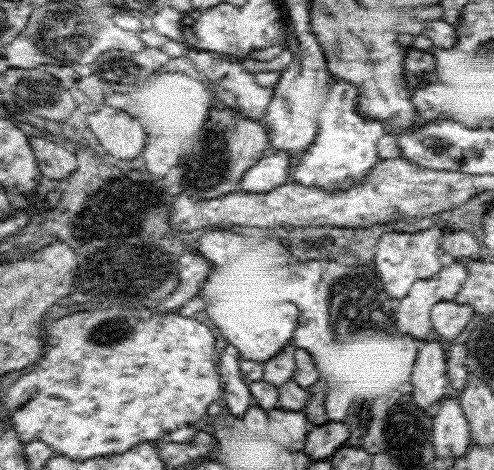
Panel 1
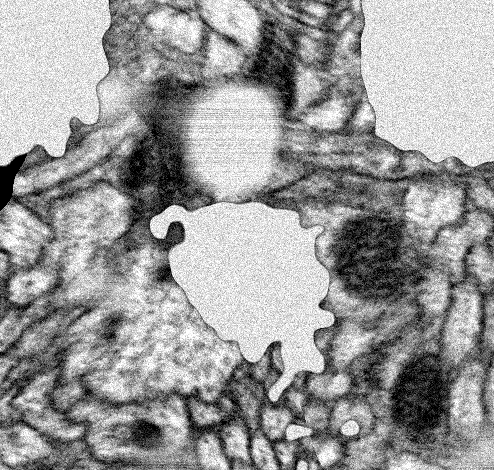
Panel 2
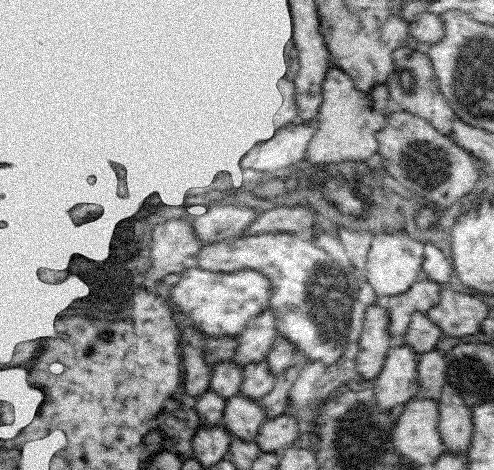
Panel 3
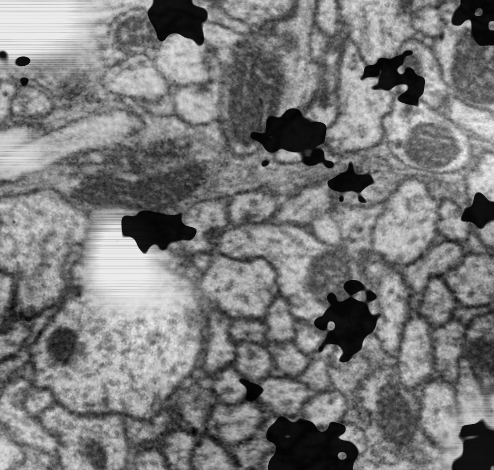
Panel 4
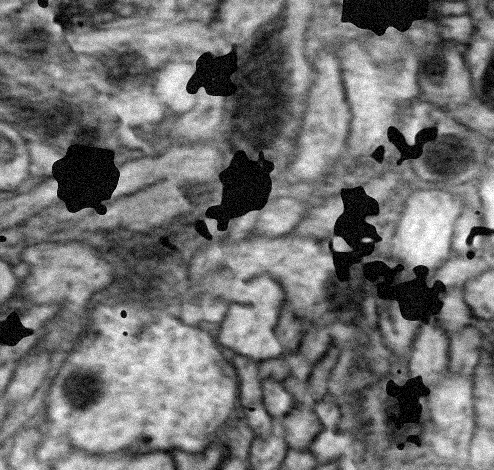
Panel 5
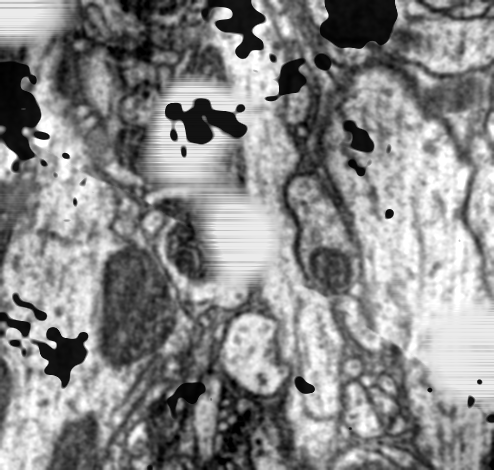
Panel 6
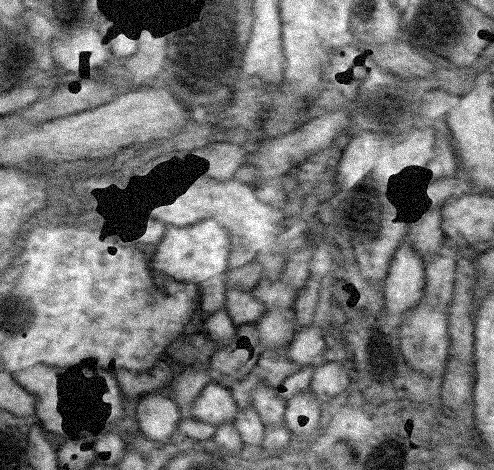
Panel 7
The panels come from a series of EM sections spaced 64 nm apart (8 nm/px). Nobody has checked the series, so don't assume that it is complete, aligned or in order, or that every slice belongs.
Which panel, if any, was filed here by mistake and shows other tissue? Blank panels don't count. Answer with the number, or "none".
6

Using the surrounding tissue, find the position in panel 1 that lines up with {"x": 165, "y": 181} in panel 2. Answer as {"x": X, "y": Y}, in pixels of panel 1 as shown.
{"x": 112, "y": 240}

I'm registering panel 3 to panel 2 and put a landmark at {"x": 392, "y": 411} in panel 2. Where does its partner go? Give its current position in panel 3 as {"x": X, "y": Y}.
{"x": 333, "y": 461}

